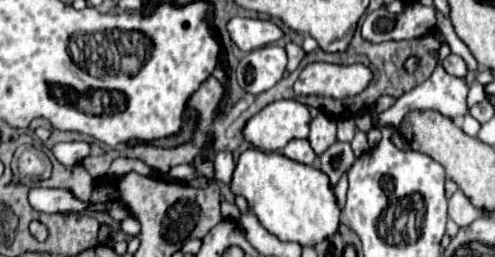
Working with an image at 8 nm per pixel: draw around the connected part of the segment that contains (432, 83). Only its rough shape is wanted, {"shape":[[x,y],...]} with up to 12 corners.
{"shape":[[439,63],[425,83],[377,113],[373,127],[399,127],[409,111],[433,109],[449,119],[469,113],[465,77]]}

